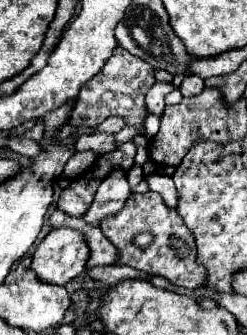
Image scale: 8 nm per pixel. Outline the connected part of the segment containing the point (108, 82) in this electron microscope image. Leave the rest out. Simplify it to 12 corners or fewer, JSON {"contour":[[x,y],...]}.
{"contour":[[116,47],[86,81],[74,127],[144,125],[154,69]]}

